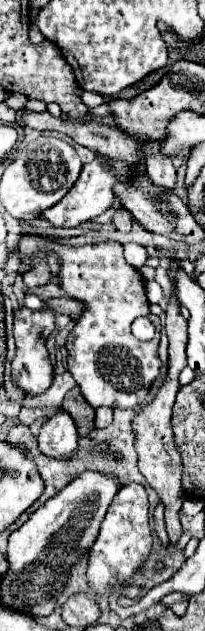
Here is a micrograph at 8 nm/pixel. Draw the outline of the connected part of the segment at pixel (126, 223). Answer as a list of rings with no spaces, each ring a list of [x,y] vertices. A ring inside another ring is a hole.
[[[116,209],[116,213],[114,213],[114,217],[112,217],[112,225],[118,229],[118,231],[124,231],[124,233],[128,233],[130,231],[130,227],[132,227],[132,217],[130,217],[130,213],[126,211],[126,209]]]

